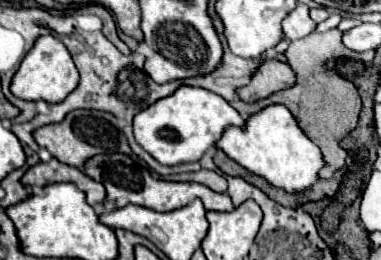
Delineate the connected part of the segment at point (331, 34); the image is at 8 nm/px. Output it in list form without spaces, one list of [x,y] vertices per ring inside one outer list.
[[[331,29],[325,33],[311,33],[299,41],[293,41],[289,45],[289,49],[285,51],[287,65],[291,65],[291,69],[295,69],[295,77],[299,77],[299,81],[295,81],[295,85],[281,89],[279,93],[271,93],[271,97],[265,97],[263,101],[255,101],[255,103],[245,103],[241,99],[235,99],[233,107],[239,111],[239,115],[243,119],[249,117],[253,111],[261,111],[263,107],[267,107],[271,103],[281,103],[287,109],[291,109],[293,117],[297,119],[297,125],[303,129],[303,133],[307,133],[307,137],[311,141],[315,141],[315,145],[319,145],[319,149],[323,153],[325,165],[319,171],[319,177],[331,179],[333,173],[345,165],[345,151],[341,151],[339,141],[349,131],[355,129],[359,111],[361,111],[361,97],[351,81],[343,79],[339,73],[335,73],[327,67],[327,61],[335,59],[335,57],[351,57],[351,55],[353,55],[353,51],[349,51],[341,43],[341,31]]]

